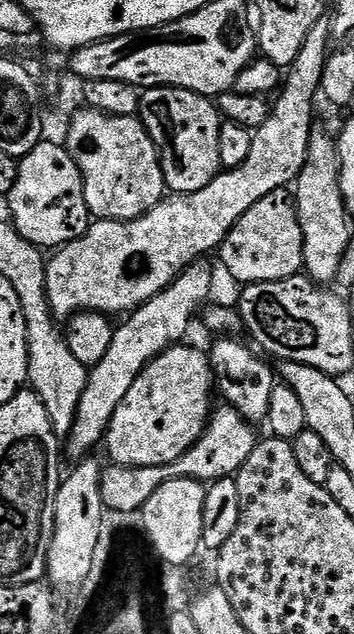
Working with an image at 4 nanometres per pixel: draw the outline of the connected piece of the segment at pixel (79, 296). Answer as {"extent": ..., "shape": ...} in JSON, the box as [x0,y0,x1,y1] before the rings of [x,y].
{"extent":[46,17,332,321],"shape":[[[325,17],[310,29],[306,36],[306,45],[302,45],[298,57],[286,69],[286,78],[271,104],[266,121],[252,131],[250,153],[242,165],[227,168],[216,175],[206,189],[198,189],[198,193],[189,195],[169,194],[154,209],[150,209],[142,217],[128,219],[123,223],[117,219],[97,219],[89,226],[82,237],[65,243],[55,252],[56,255],[47,260],[46,297],[57,320],[67,321],[82,311],[98,311],[109,317],[123,316],[141,307],[146,301],[162,293],[174,282],[191,263],[201,262],[205,257],[217,250],[224,238],[234,229],[234,225],[250,209],[250,205],[258,205],[262,197],[270,197],[270,193],[291,188],[296,182],[298,173],[306,165],[306,153],[310,145],[310,137],[314,130],[312,118],[317,118],[315,95],[320,90],[323,70],[326,69],[327,59],[332,43],[332,21]]]}

